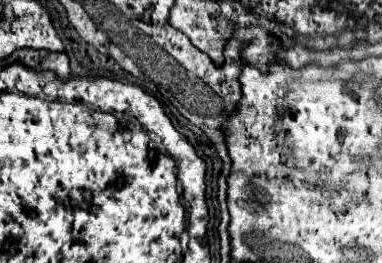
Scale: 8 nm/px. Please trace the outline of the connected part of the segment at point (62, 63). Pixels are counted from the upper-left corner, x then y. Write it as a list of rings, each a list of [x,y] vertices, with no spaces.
[[[51,52],[51,58],[55,58],[55,70],[57,70],[57,76],[61,76],[63,80],[67,80],[67,76],[69,76],[69,58],[67,58],[67,54],[65,52],[61,52],[61,54],[53,54]]]

